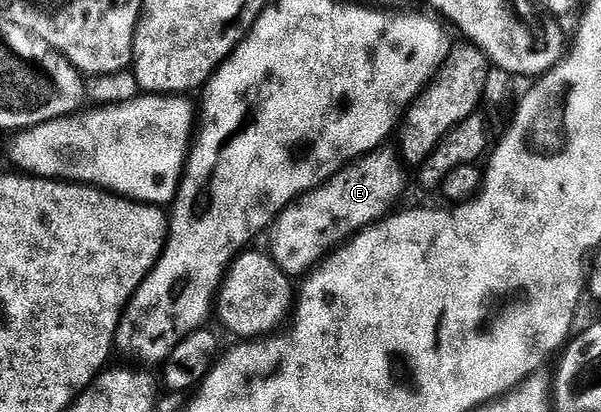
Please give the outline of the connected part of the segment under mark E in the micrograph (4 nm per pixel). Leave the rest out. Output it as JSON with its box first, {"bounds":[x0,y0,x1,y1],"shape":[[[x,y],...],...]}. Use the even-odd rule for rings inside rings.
{"bounds":[270,151,404,279],"shape":[[[377,151],[353,161],[337,177],[319,189],[304,194],[272,223],[270,255],[289,278],[300,279],[316,268],[330,251],[345,244],[353,235],[389,216],[404,193],[402,161],[395,152]]]}

